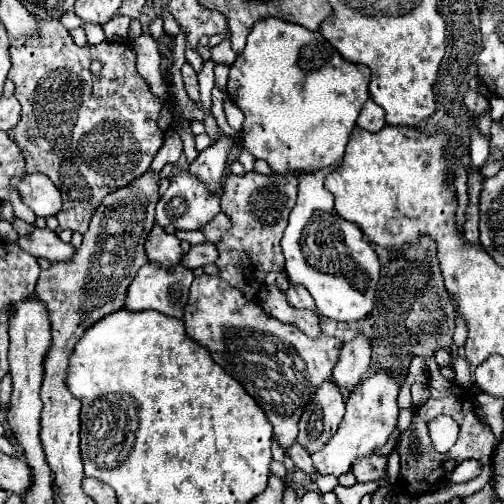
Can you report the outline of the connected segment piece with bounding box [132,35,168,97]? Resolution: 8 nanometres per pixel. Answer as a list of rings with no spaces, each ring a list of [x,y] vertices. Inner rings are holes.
[[[142,35],[132,43],[136,55],[138,55],[138,73],[150,83],[152,91],[156,95],[168,93],[166,91],[166,83],[162,81],[162,73],[160,73],[160,53],[158,53],[158,45],[152,39],[152,35]]]

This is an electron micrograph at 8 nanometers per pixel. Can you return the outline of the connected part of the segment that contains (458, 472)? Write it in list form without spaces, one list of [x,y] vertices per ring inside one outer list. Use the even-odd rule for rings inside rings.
[[[468,459],[468,461],[462,461],[460,465],[456,465],[456,469],[450,475],[450,481],[452,483],[466,483],[466,481],[478,477],[480,471],[482,471],[482,463]]]

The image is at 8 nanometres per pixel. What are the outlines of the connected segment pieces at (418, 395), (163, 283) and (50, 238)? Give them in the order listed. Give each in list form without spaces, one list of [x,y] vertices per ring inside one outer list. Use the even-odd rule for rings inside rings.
[[[414,383],[412,385],[412,405],[420,407],[428,399],[428,389],[424,383]]]
[[[146,263],[140,267],[136,279],[132,281],[126,297],[126,309],[130,311],[144,311],[144,309],[154,309],[158,313],[164,313],[168,317],[180,319],[184,315],[184,305],[188,301],[188,289],[192,285],[192,271],[184,269],[184,265],[174,265],[172,269],[164,269],[164,265],[152,265]]]
[[[34,227],[28,235],[18,237],[18,245],[26,253],[34,257],[44,257],[48,261],[68,261],[74,255],[74,247],[70,243],[60,241],[60,237],[48,227]]]

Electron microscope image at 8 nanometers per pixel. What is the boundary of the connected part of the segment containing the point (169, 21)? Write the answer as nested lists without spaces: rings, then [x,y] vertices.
[[[164,8],[162,11],[162,18],[164,22],[164,30],[169,35],[176,37],[180,32],[180,25],[176,22],[176,20],[170,15],[167,8]]]

